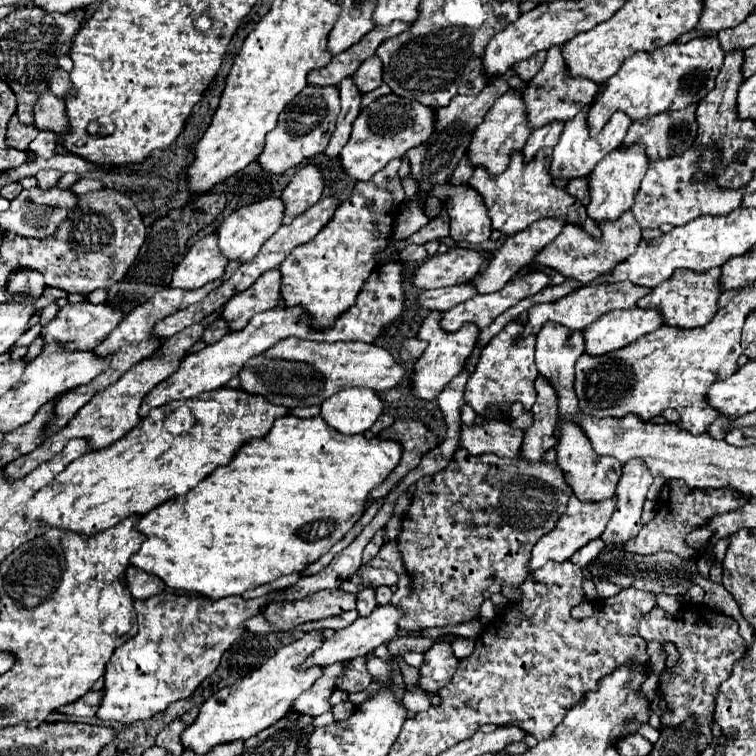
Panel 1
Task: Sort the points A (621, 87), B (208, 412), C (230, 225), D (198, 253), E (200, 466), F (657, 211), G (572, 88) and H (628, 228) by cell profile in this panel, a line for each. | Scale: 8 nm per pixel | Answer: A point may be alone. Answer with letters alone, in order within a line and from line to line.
A
B E
C
D
F
G
H

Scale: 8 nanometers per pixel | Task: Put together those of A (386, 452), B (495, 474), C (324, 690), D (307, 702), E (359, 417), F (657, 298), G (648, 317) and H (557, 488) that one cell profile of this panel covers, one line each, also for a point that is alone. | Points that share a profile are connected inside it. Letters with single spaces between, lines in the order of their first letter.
A
B H
C D
E
F
G

